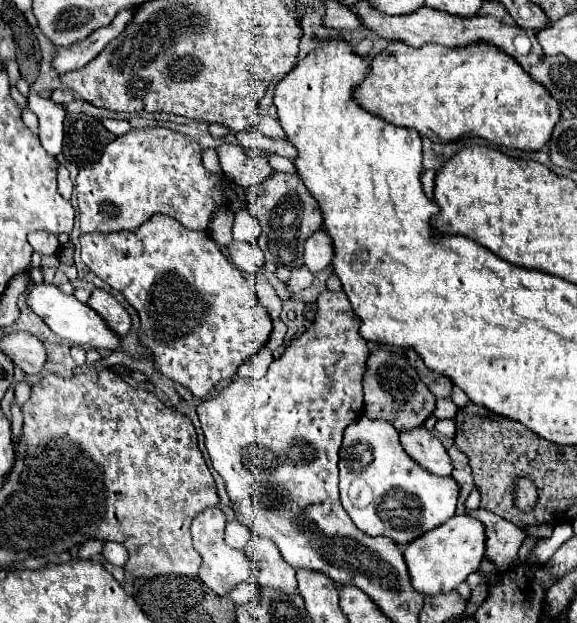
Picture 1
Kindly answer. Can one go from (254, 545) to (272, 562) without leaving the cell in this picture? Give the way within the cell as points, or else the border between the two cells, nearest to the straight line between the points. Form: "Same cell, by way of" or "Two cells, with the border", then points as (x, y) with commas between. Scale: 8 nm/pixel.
Same cell, by way of (268, 549)

